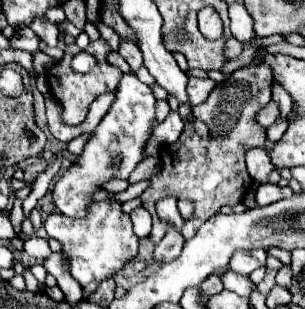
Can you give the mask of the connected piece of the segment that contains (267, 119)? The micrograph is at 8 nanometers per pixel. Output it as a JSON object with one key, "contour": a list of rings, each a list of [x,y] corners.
{"contour":[[[271,101],[269,105],[265,105],[261,111],[259,111],[259,115],[257,115],[257,121],[261,123],[261,127],[271,127],[275,121],[279,119],[279,107],[275,105],[275,101]]]}

